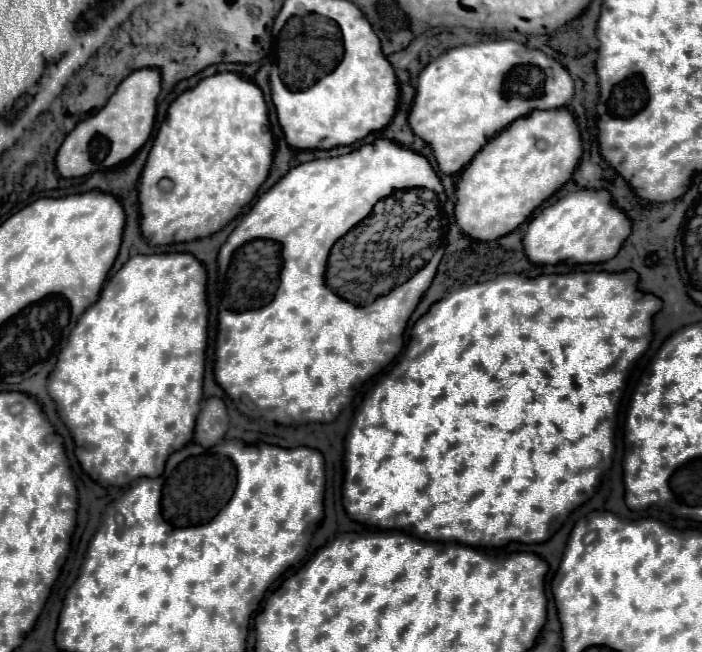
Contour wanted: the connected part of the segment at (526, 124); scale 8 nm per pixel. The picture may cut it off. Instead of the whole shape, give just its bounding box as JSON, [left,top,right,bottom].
[456,107,582,241]

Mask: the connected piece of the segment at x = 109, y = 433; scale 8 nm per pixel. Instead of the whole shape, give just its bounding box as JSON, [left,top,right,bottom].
[48,253,208,485]

